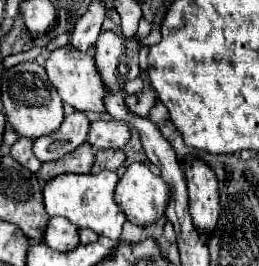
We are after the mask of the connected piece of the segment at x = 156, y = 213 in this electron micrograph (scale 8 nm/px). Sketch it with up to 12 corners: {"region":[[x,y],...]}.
{"region":[[130,164],[116,202],[134,224],[164,216],[170,188],[144,164]]}

